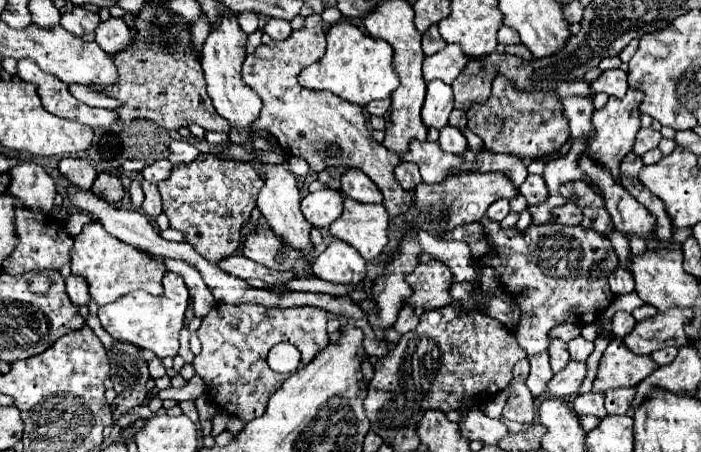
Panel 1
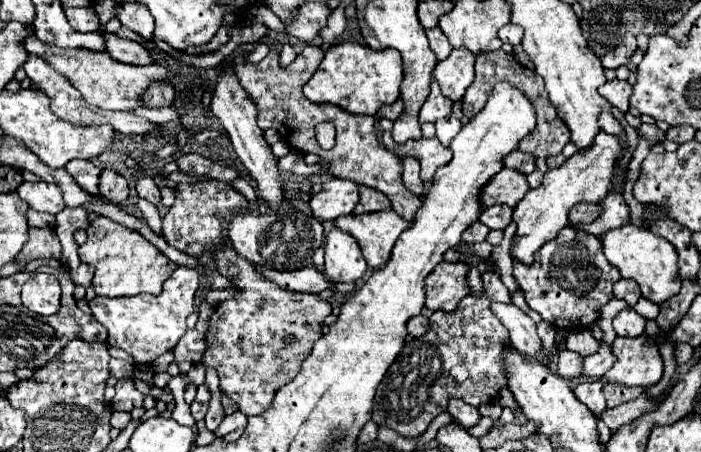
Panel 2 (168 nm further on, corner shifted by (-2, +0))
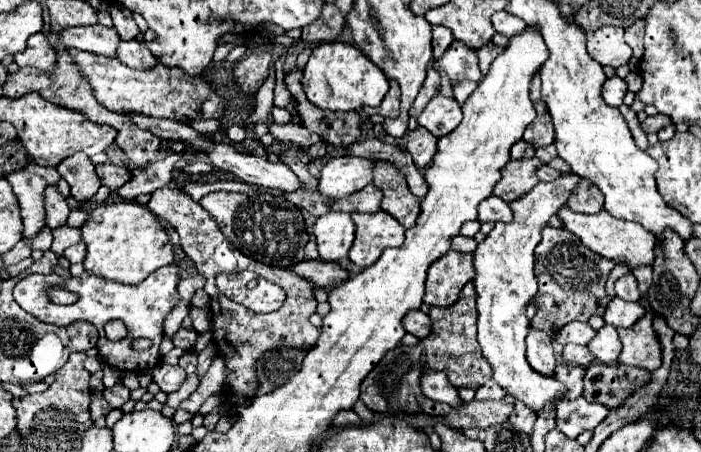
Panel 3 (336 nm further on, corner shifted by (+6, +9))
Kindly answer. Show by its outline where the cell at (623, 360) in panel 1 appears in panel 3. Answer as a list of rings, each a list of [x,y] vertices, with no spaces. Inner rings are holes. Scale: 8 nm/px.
[[[647,312],[635,326],[619,328],[619,340],[623,350],[619,354],[619,364],[639,366],[645,370],[657,370],[661,366],[661,344],[653,330],[653,314]]]

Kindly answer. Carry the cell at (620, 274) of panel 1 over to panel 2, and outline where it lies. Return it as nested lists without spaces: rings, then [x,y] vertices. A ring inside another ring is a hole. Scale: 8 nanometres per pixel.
[[[619,279],[613,287],[613,293],[617,299],[625,299],[631,307],[639,301],[641,297],[641,291],[639,291],[639,285],[633,281],[633,279]]]

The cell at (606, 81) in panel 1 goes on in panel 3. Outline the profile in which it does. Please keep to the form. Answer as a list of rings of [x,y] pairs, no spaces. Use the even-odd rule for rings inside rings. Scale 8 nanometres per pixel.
[[[613,76],[603,84],[603,100],[609,106],[621,106],[625,92],[627,92],[627,84],[619,76]]]

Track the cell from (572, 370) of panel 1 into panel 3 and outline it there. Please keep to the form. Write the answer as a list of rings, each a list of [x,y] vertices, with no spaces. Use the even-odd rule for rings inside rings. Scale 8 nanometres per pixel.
[[[603,326],[597,336],[587,344],[591,348],[591,352],[595,354],[595,358],[603,364],[615,364],[617,356],[621,354],[621,340],[617,336],[617,328],[615,326]]]

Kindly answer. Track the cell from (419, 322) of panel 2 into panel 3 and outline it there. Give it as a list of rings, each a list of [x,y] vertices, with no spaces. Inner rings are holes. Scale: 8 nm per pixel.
[[[411,310],[411,312],[407,312],[405,318],[403,318],[403,326],[405,326],[405,330],[407,330],[409,334],[413,334],[413,336],[417,336],[417,338],[421,338],[421,340],[431,334],[431,320],[429,320],[429,316],[427,316],[425,312],[421,312],[421,310]]]

